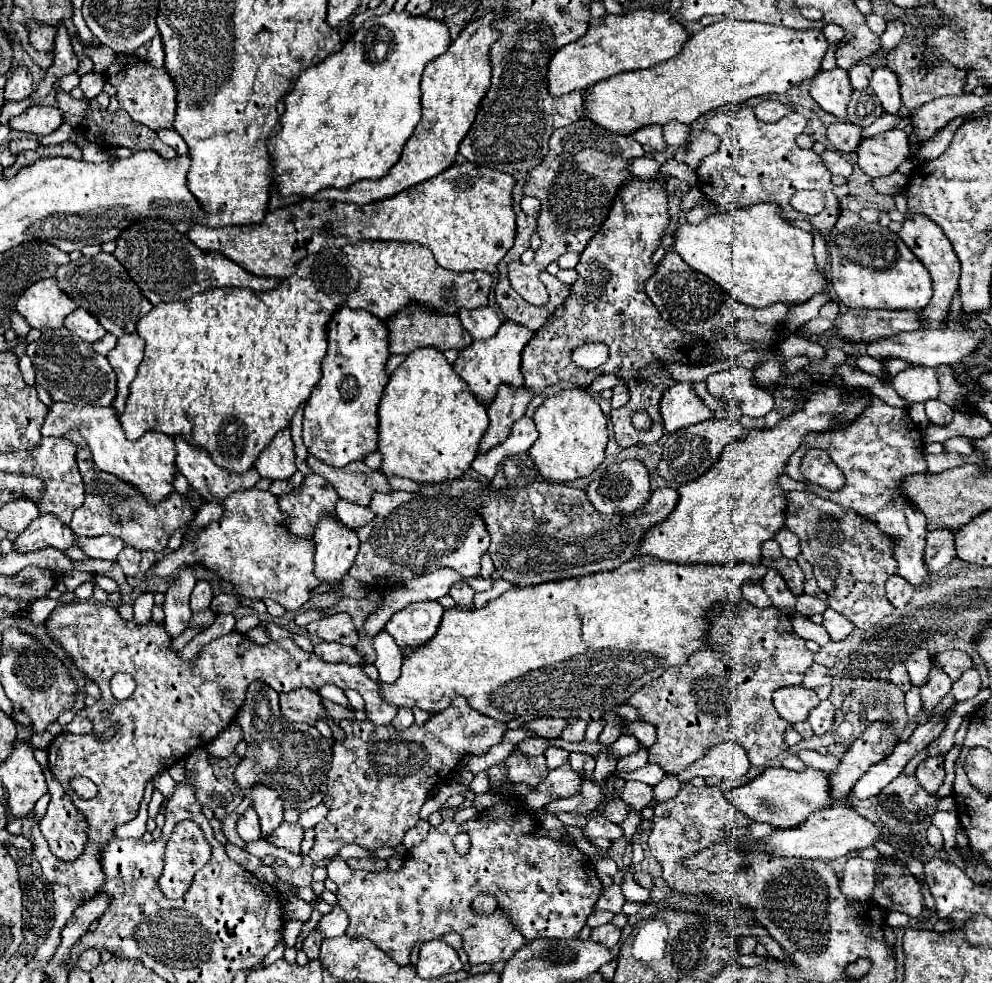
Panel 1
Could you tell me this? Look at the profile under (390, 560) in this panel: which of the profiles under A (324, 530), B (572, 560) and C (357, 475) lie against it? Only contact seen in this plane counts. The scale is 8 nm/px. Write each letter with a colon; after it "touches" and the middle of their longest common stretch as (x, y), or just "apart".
A: touches (357, 551)
B: touches (481, 517)
C: touches (381, 493)

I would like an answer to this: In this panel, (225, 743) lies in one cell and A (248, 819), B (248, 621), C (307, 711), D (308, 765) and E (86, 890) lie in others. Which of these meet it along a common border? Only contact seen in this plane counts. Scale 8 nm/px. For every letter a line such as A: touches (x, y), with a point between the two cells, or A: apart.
A: apart
B: apart
C: apart
D: touches (240, 728)
E: touches (219, 734)

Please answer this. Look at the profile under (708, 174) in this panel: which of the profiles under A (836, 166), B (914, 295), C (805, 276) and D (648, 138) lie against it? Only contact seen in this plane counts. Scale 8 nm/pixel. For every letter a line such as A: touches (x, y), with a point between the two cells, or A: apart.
A: touches (825, 165)
B: touches (835, 221)
C: touches (760, 203)
D: apart

